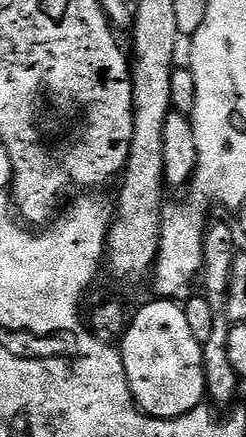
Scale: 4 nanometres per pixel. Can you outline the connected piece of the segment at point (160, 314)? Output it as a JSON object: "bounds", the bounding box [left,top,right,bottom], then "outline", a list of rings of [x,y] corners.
{"bounds":[119,298,206,417],"outline":[[[156,298],[130,318],[119,343],[133,401],[149,417],[184,417],[206,400],[202,342],[195,339],[184,306],[170,298]]]}

